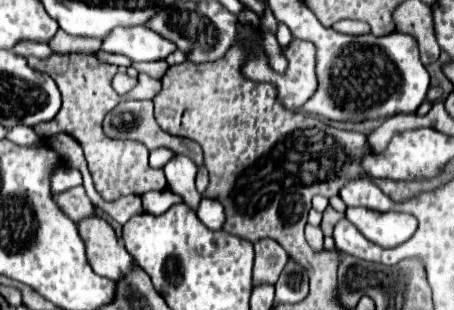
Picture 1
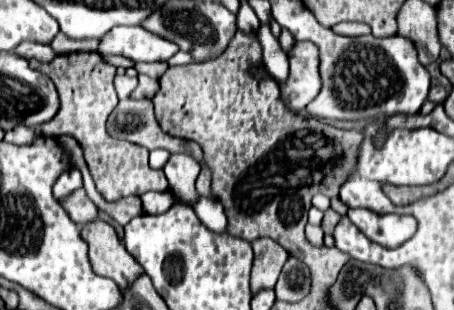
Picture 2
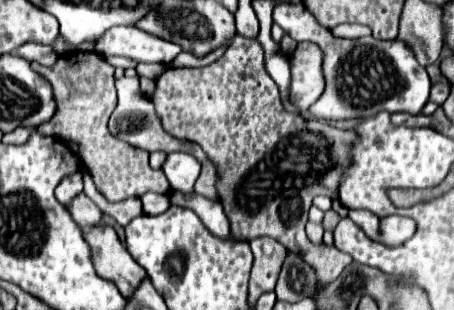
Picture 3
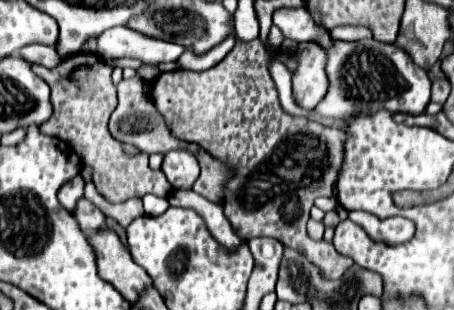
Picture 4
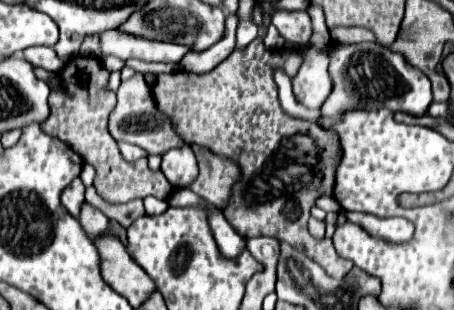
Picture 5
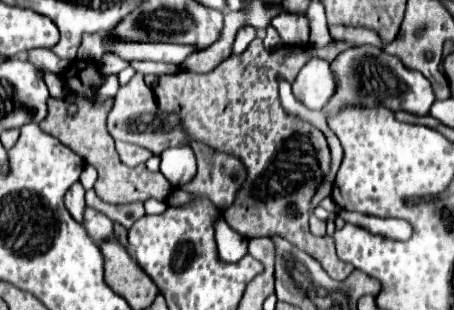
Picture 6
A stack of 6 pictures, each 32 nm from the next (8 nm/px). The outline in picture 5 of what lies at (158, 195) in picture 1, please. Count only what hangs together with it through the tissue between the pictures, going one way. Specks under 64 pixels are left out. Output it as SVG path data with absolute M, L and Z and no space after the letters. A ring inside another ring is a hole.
M148 196L148 198L144 198L144 208L146 208L146 214L156 216L156 214L166 212L168 202L166 200L160 200L160 198L154 198L154 196Z

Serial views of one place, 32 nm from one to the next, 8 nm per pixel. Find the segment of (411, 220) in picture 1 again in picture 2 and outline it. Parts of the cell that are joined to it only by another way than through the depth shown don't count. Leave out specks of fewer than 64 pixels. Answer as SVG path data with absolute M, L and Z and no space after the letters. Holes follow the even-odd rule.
M350 208L346 216L366 238L386 248L404 244L416 232L416 220L406 214L376 214L364 208Z

